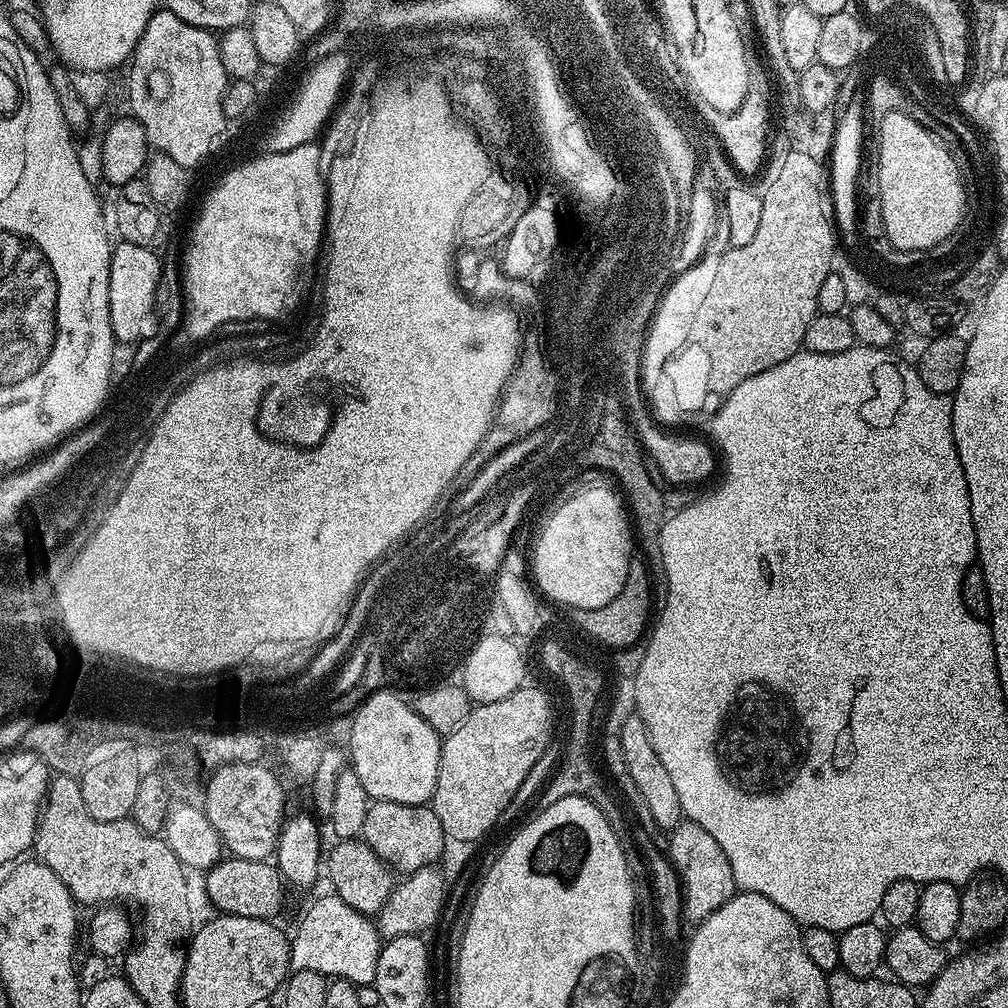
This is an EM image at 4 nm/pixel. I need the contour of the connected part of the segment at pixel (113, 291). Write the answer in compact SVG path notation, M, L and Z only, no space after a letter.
M117 243L110 262L110 326L117 341L135 345L144 335L144 323L152 320L162 273L160 260L147 244Z

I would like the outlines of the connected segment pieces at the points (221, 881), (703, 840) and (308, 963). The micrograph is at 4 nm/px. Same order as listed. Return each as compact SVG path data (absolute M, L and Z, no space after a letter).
M237 856L222 858L208 869L203 880L204 892L220 914L266 920L276 918L284 904L286 885L279 871L268 860L247 860Z
M685 819L677 828L671 829L666 855L680 878L683 915L687 919L689 916L692 922L706 919L736 895L738 889L734 882L734 870L730 870L730 862L726 854L722 854L722 846L718 846L713 836L693 820Z
M326 892L307 910L296 932L293 931L290 943L292 972L311 970L329 978L348 980L357 987L375 983L378 954L382 947L379 931L369 917L355 912L352 907L346 907L336 893Z

